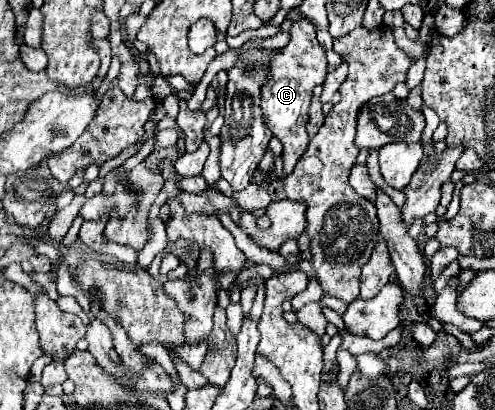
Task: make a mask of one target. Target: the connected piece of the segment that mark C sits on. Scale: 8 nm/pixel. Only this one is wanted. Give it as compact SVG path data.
M293 22L291 40L285 48L279 48L269 66L267 82L261 86L261 110L263 118L273 132L275 138L283 144L283 170L285 174L291 174L297 160L305 152L309 144L309 136L305 130L307 116L309 116L309 104L311 104L311 90L317 84L323 84L327 78L327 60L325 50L315 38L315 28L309 22Z

